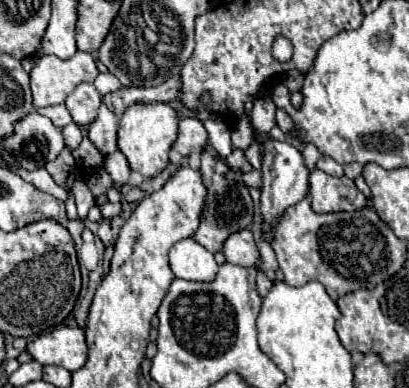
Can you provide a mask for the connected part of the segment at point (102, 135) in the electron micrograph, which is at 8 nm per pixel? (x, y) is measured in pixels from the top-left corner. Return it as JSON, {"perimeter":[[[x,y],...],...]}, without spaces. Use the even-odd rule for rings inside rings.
{"perimeter":[[[101,104],[99,116],[89,126],[89,140],[99,148],[103,156],[109,156],[113,150],[117,150],[117,130],[119,116],[105,104]]]}

